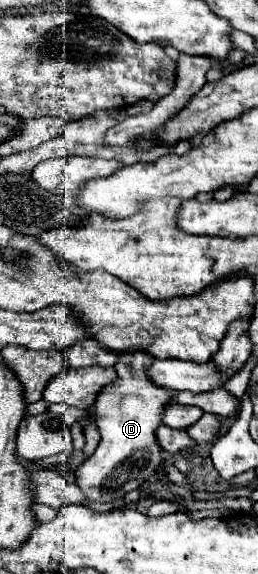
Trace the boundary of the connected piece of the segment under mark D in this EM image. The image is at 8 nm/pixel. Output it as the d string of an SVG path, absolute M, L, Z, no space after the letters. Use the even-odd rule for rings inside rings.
M143 351L121 353L115 365L117 379L101 389L95 401L95 423L101 433L99 447L77 469L77 487L87 501L111 503L119 501L125 493L139 489L155 471L161 469L163 457L155 441L155 425L161 425L159 413L163 405L171 403L171 391L159 389L147 381L147 369L155 361Z

